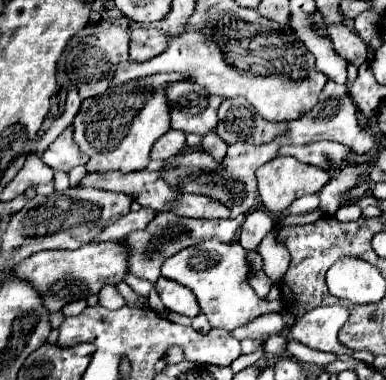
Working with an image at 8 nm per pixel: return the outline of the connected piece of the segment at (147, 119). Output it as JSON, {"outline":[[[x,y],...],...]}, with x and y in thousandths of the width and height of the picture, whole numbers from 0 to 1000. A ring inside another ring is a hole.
{"outline":[[[407,195],[396,205],[360,205],[345,216],[288,226],[262,253],[215,263],[189,316],[189,368],[194,379],[256,379],[225,395],[231,426],[220,437],[231,453],[345,453],[370,447],[386,432],[386,400],[396,374],[438,342],[438,279],[427,279],[427,253],[412,242],[433,205],[438,216],[453,216],[459,195]]]}

